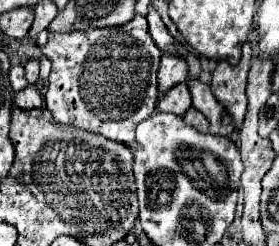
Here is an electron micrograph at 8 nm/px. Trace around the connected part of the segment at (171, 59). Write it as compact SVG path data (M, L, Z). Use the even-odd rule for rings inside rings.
M163 53L157 77L159 77L159 97L163 97L177 83L185 83L185 79L187 79L187 63L183 59L175 57L175 55Z

